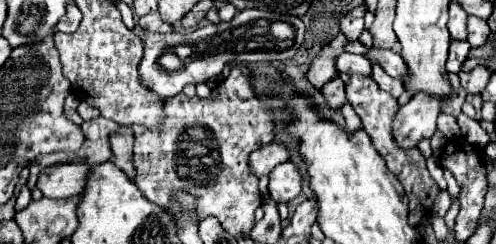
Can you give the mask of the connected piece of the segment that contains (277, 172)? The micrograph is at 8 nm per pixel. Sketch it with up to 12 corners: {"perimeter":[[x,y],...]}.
{"perimeter":[[292,161],[270,171],[270,197],[288,203],[302,191]]}

